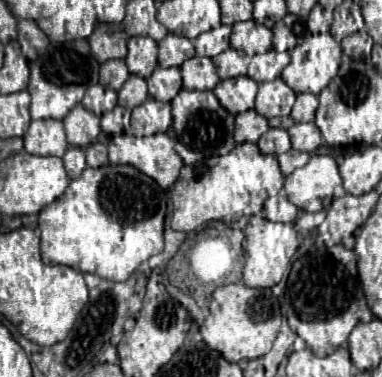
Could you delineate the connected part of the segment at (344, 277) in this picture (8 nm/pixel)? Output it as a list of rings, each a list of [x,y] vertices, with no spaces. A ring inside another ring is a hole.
[[[340,244],[322,252],[308,252],[294,260],[282,314],[288,318],[288,326],[316,356],[328,356],[348,340],[352,328],[362,320],[364,306],[366,298],[358,280],[356,254],[352,250]]]

